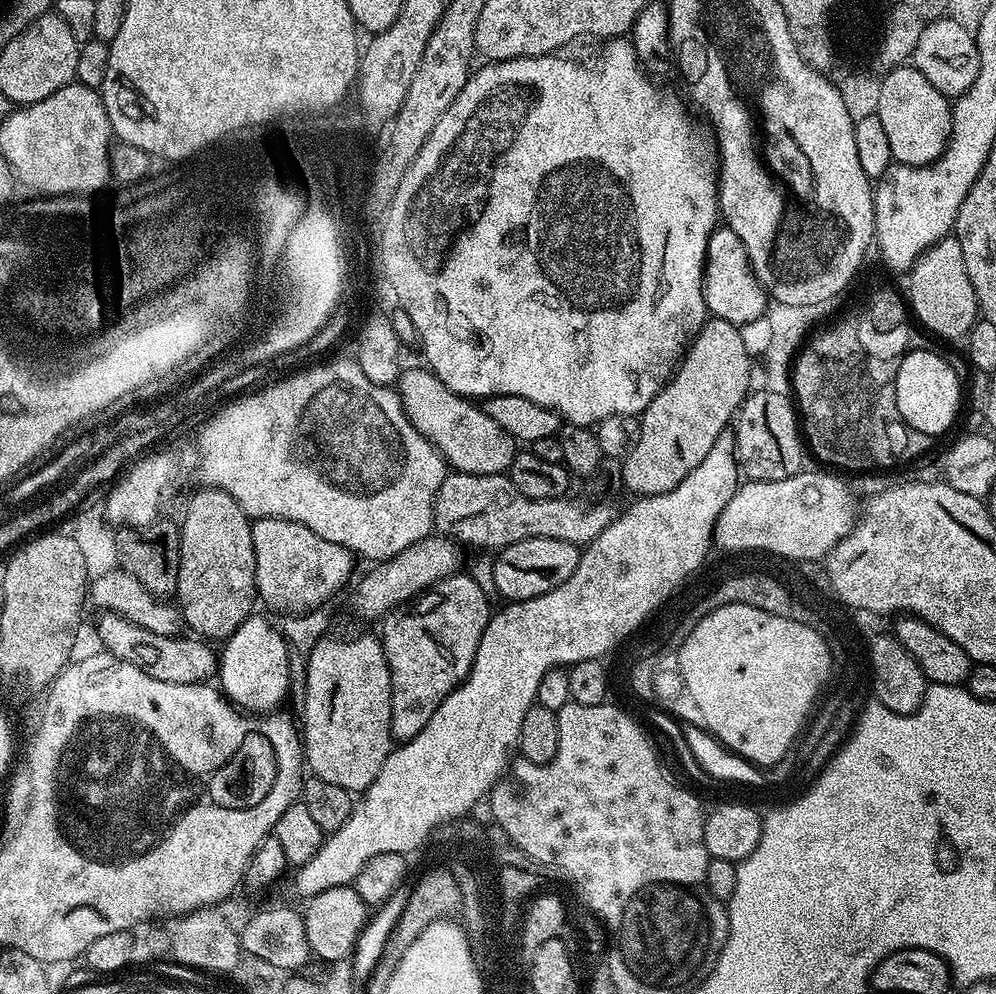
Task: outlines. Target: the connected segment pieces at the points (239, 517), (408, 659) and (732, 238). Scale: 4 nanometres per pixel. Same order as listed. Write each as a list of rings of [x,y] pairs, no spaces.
[[[207,486],[194,493],[188,504],[188,513],[184,516],[184,524],[180,529],[180,565],[178,566],[178,586],[176,596],[183,621],[196,630],[195,635],[209,641],[223,642],[253,615],[255,604],[258,604],[256,591],[256,559],[254,558],[254,542],[252,541],[253,521],[238,506],[230,494],[221,488]]]
[[[453,574],[433,584],[431,589],[415,600],[391,611],[383,617],[382,643],[392,683],[392,727],[393,741],[403,742],[414,738],[426,722],[438,710],[441,702],[468,676],[474,658],[478,654],[478,642],[490,619],[490,598],[469,574]]]
[[[717,226],[708,239],[704,259],[704,301],[715,319],[737,326],[763,317],[770,305],[770,297],[754,274],[742,238],[727,226]]]

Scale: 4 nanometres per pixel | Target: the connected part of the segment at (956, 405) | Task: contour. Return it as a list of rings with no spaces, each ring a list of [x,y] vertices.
[[[920,348],[905,352],[896,375],[896,401],[900,417],[909,428],[939,438],[960,412],[960,376],[948,360]]]

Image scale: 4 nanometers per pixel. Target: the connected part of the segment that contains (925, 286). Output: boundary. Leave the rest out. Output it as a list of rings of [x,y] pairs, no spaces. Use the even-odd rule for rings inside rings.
[[[954,234],[944,236],[938,241],[937,244],[926,249],[926,251],[917,258],[915,264],[912,265],[910,271],[907,273],[906,279],[908,279],[908,296],[906,292],[906,300],[907,303],[910,305],[911,315],[915,317],[917,321],[919,321],[918,319],[920,319],[921,322],[924,323],[925,326],[928,327],[934,335],[945,336],[945,338],[948,340],[956,340],[959,338],[959,336],[960,339],[967,337],[968,331],[970,331],[970,329],[976,325],[980,307],[978,306],[978,302],[976,301],[976,291],[974,290],[974,286],[970,282],[970,274],[966,274],[966,258],[962,258],[962,242],[958,242],[958,238]]]

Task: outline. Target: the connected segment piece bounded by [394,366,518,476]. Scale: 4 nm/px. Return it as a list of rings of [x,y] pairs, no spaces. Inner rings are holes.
[[[424,366],[419,367],[405,367],[394,385],[400,395],[405,414],[418,434],[426,437],[457,472],[469,472],[475,476],[498,476],[507,473],[518,451],[515,438],[506,434],[506,430],[502,430],[502,426],[498,426],[498,422],[494,422],[494,418],[490,418],[490,414],[486,414],[479,403],[450,391],[431,370]]]

